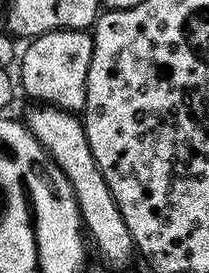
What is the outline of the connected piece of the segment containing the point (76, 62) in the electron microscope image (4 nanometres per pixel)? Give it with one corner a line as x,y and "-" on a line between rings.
86,30
52,31
35,37
24,52
21,53
20,78
18,82
33,101
51,105
62,110
80,112
85,109
87,98
87,74
91,66
93,35

